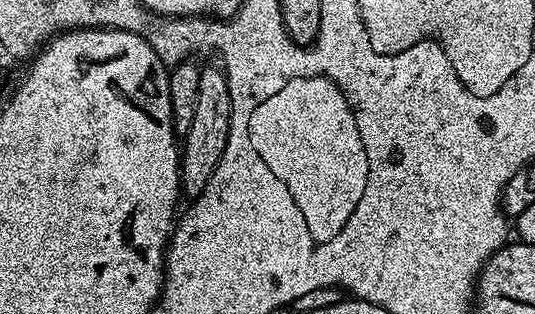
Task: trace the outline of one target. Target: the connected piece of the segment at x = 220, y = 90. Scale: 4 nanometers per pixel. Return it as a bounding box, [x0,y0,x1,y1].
[179,64,233,199]

